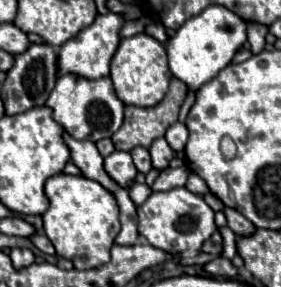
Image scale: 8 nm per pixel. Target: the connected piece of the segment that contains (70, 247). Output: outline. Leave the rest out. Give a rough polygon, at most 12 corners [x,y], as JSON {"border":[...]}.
{"border":[[64,172],[48,178],[44,232],[78,270],[108,262],[114,194]]}

